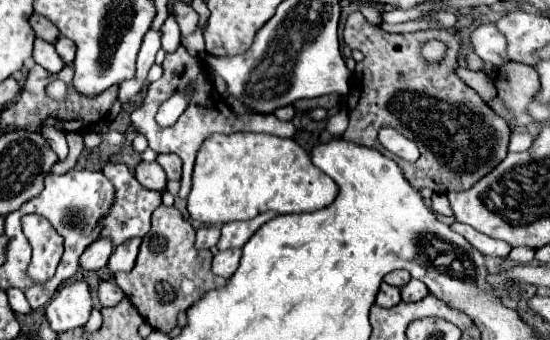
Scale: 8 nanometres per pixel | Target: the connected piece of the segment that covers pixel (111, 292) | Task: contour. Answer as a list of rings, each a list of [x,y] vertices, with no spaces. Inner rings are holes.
[[[104,279],[100,281],[100,285],[98,285],[98,299],[100,299],[100,303],[102,303],[104,307],[116,305],[122,297],[124,297],[124,293],[122,293],[122,289],[120,289],[116,283],[104,281]]]

